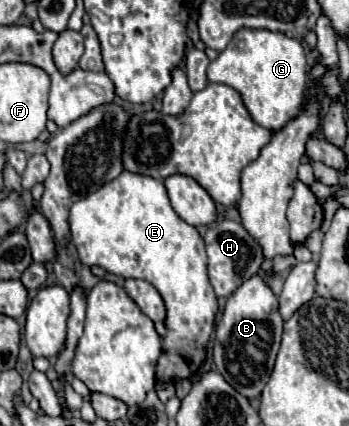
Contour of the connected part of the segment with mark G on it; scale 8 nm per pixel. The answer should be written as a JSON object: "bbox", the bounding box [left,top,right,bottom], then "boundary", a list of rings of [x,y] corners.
{"bbox":[207,29,307,131],"boundary":[[[241,29],[235,39],[219,53],[215,61],[207,67],[207,77],[211,83],[225,83],[233,87],[241,97],[251,115],[251,119],[269,129],[279,131],[293,117],[299,115],[307,85],[307,59],[303,45],[297,39],[289,39],[283,33],[273,33],[267,29]]]}

